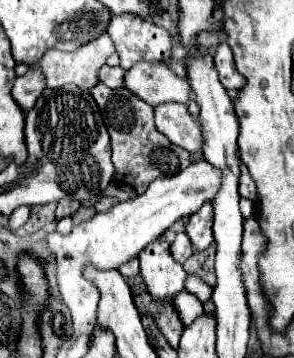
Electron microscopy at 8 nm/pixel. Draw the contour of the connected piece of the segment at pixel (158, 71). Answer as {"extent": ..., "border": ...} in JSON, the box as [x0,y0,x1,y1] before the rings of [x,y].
{"extent":[126,62,190,106],"border":[[[136,62],[128,72],[126,72],[126,88],[132,88],[132,92],[138,98],[144,98],[150,106],[158,106],[162,102],[182,102],[186,104],[190,98],[190,86],[184,78],[176,76],[168,64],[164,62]]]}

